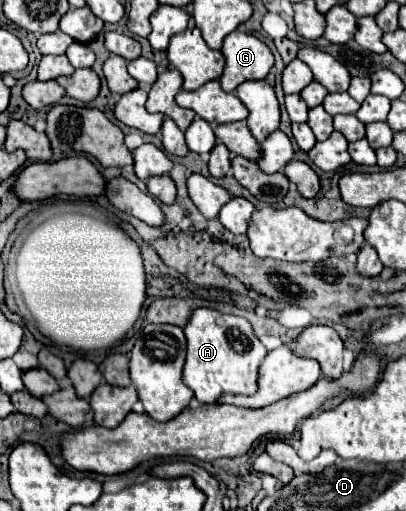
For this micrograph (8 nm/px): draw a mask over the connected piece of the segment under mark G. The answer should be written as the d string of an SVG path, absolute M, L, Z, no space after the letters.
M233 31L225 37L221 53L225 55L225 69L219 77L223 91L235 91L237 85L251 79L265 79L273 67L271 49L251 33Z

